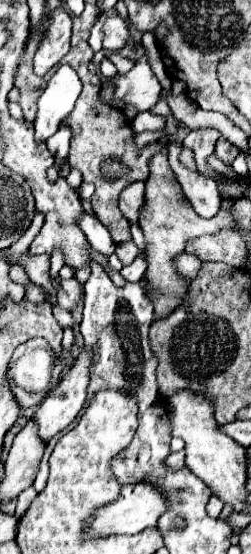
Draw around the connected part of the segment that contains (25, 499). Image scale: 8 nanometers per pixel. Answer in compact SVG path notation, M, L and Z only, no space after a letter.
M28 487L28 489L24 489L24 491L18 495L18 505L16 505L16 517L18 517L18 519L26 513L28 505L32 503L32 499L34 499L36 495L38 495L38 493L34 491L34 487Z

